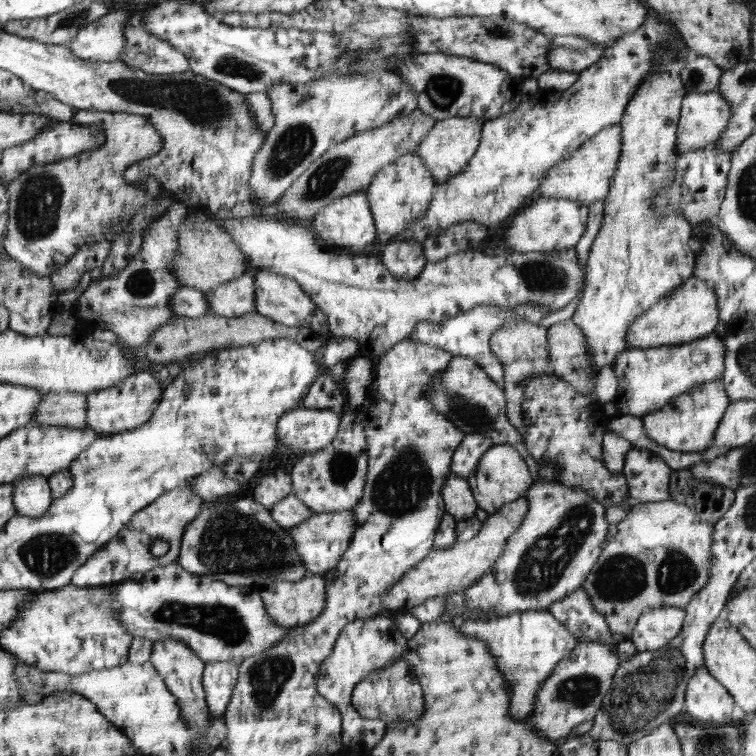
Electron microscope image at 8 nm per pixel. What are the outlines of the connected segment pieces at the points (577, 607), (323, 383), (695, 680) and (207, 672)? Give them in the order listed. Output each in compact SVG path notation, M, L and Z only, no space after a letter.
M583 587L571 595L564 596L564 599L552 604L548 610L567 626L578 644L579 642L606 644L617 641L605 618L592 606L592 600L584 592Z
M324 375L319 376L319 379L304 396L302 406L316 410L331 408L341 414L346 402L346 394L340 384L332 376Z
M704 665L698 667L687 686L688 714L698 724L726 726L732 724L734 697L714 678Z
M228 661L206 663L203 672L205 702L213 718L224 716L237 683L239 666Z

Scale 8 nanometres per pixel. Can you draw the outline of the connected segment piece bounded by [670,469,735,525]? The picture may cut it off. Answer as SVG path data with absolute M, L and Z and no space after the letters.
M689 469L671 472L670 500L694 508L702 522L716 524L735 499L735 490L698 480Z

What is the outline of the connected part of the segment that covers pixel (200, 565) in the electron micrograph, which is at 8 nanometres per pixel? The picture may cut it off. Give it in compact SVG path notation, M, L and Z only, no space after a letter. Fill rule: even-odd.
M228 494L219 496L214 501L202 501L200 513L186 526L181 542L183 544L179 560L176 562L188 572L213 577L229 585L258 587L277 580L296 582L309 574L292 536L279 526L270 510L250 495Z

